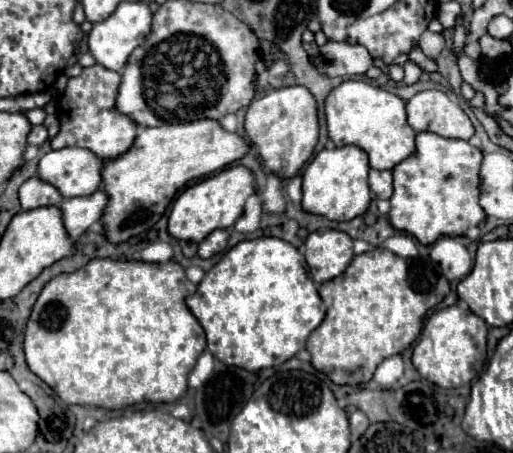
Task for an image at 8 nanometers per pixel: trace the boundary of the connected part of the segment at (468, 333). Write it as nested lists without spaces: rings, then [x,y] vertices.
[[[458,304],[436,310],[426,320],[420,340],[414,346],[412,362],[422,378],[440,388],[456,388],[470,384],[472,378],[476,378],[486,364],[487,334],[486,322],[474,312],[462,310]]]

